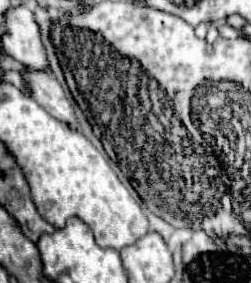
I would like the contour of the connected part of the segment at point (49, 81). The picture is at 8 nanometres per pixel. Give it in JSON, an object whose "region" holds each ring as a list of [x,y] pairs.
{"region":[[[55,55],[55,61],[50,61],[49,71],[29,71],[23,73],[25,87],[29,95],[55,119],[77,127],[77,119],[71,109],[71,99],[65,91],[70,91]]]}

